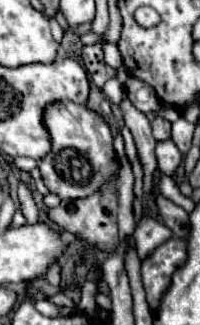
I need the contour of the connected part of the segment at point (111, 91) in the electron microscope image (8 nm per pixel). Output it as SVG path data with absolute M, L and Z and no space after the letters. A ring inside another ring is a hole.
M122 64L121 66L121 74L116 78L109 79L107 83L105 83L105 87L103 87L103 93L111 99L111 103L115 103L115 105L121 105L121 101L124 98L124 84L127 81L129 75L127 70L125 71L125 66Z

